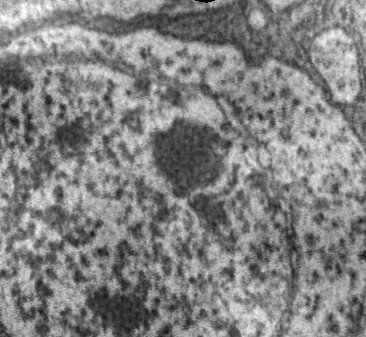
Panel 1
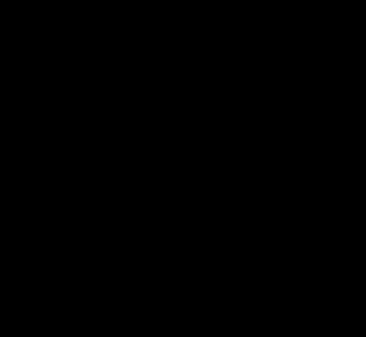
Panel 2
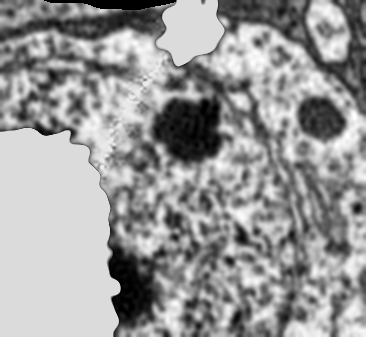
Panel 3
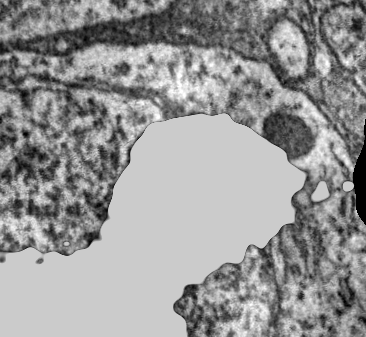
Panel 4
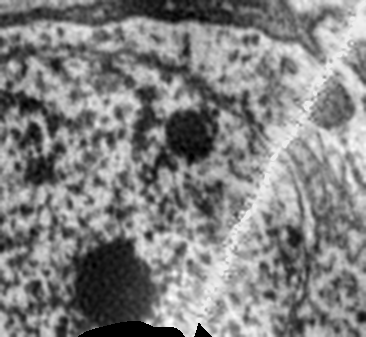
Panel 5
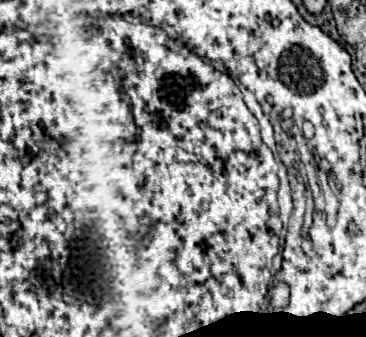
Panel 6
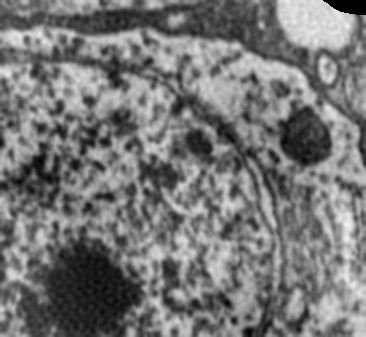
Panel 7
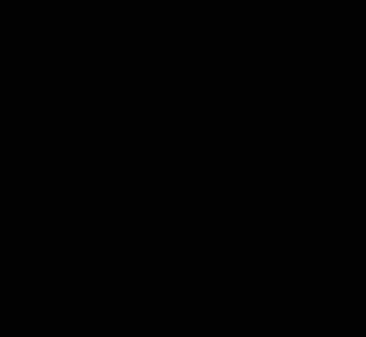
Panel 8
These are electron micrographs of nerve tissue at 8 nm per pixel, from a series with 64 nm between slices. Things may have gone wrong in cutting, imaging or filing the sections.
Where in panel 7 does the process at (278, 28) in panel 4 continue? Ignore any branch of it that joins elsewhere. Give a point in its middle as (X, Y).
(327, 70)

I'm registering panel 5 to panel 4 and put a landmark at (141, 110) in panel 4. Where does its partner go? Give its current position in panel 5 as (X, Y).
(174, 85)

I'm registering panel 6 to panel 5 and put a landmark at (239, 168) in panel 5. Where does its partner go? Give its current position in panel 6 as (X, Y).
(225, 123)

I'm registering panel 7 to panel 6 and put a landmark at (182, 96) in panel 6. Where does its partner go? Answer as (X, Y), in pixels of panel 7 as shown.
(187, 155)

